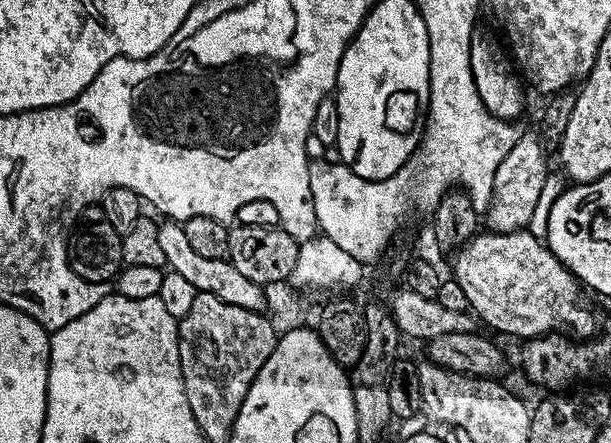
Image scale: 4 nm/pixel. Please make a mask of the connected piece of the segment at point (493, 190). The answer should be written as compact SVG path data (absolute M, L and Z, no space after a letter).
M526 131L515 138L513 145L506 149L504 161L498 163L492 172L490 181L490 201L485 204L484 223L495 235L512 233L529 228L534 214L538 211L538 202L542 199L542 190L546 187L546 154L539 132Z

